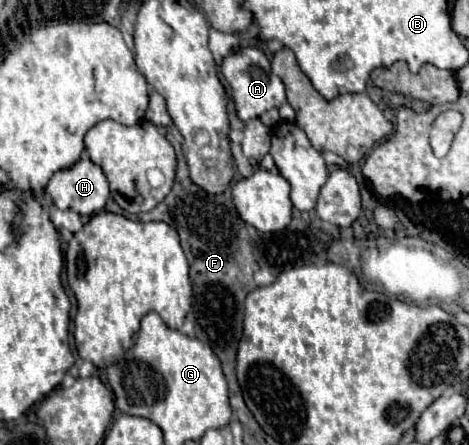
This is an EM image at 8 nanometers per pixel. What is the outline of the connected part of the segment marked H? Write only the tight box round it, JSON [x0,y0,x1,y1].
[43,156,109,216]

